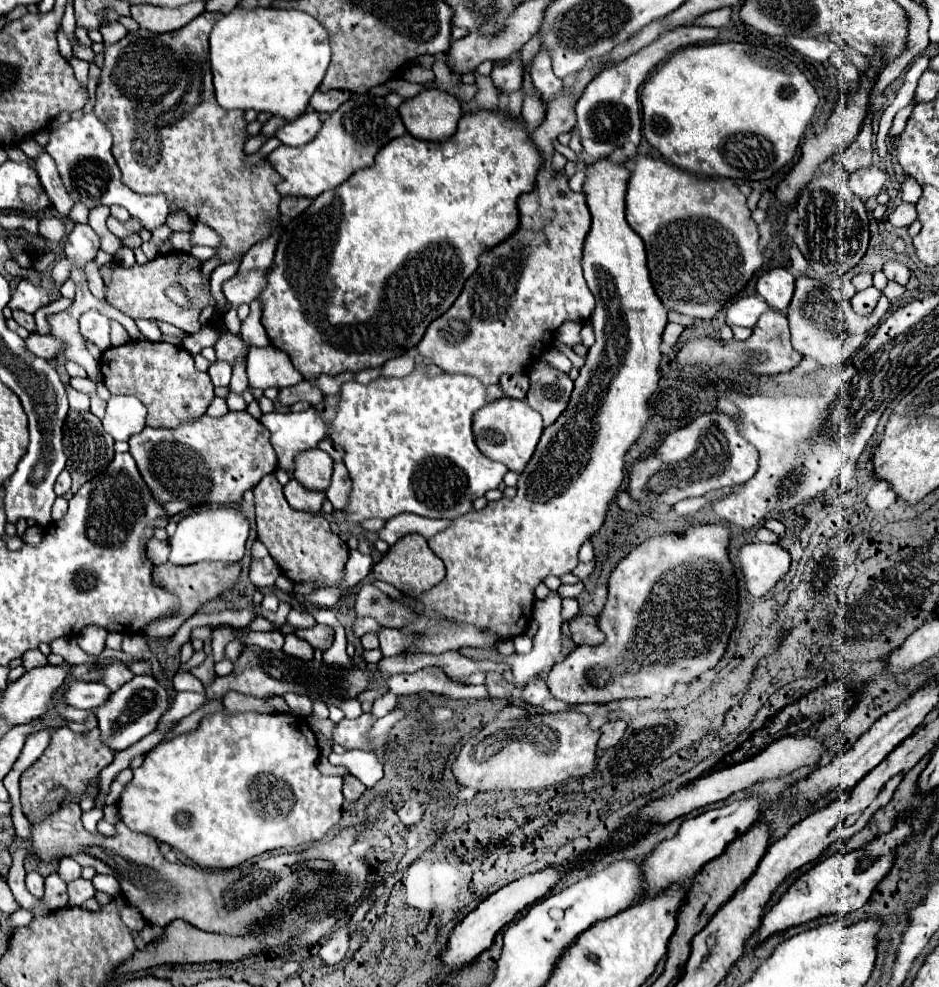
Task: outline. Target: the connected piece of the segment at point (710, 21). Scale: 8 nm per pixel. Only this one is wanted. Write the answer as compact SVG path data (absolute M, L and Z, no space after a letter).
M718 9L714 13L706 13L694 21L694 25L706 25L706 27L724 27L730 23L730 9Z

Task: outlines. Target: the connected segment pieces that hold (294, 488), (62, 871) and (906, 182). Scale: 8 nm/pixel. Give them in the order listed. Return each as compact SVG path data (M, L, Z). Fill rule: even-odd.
M296 479L288 481L288 485L284 487L284 495L290 507L300 509L300 511L310 511L310 513L318 513L322 509L322 503L326 501L324 491L304 489Z
M64 857L62 861L60 861L60 869L58 869L58 875L66 881L66 883L70 883L70 881L74 881L74 879L78 879L80 877L80 873L82 873L82 867L74 861L74 859L70 859L70 857Z
M904 175L902 181L900 181L900 197L902 197L902 201L918 203L920 193L922 193L922 189L920 189L918 181L914 181L914 177L910 177L910 175Z

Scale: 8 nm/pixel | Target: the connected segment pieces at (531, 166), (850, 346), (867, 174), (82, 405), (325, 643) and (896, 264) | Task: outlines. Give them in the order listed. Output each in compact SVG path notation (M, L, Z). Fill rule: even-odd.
M480 109L476 113L464 113L458 123L458 131L442 143L418 141L408 133L406 133L406 137L398 137L398 139L390 141L388 145L384 145L380 149L380 153L376 153L374 167L360 169L358 173L354 173L348 181L344 181L336 189L324 191L320 197L316 197L312 201L312 205L302 215L298 215L296 219L282 225L280 243L276 249L274 263L268 269L266 287L256 297L256 301L260 301L260 305L262 305L262 325L270 337L270 343L274 347L282 349L284 353L288 353L290 361L304 375L304 379L312 379L320 373L338 375L344 371L362 371L362 369L382 367L388 359L400 357L406 351L414 349L422 341L428 325L452 307L452 303L460 295L466 279L476 271L478 255L496 247L500 241L504 241L508 235L514 233L514 229L518 227L516 201L522 193L528 193L534 189L534 179L536 179L540 165L542 165L542 157L540 157L538 149L534 147L534 143L528 139L524 123L518 119L510 119L502 111L482 111ZM322 279L332 281L332 291L326 285L322 285Z
M804 275L796 279L796 291L792 297L792 303L788 307L788 321L790 321L790 331L792 331L792 347L798 349L802 355L814 357L822 367L834 367L850 359L852 353L856 353L866 335L868 329L878 325L878 321L884 317L890 309L890 301L880 297L874 313L870 317L856 315L850 307L848 301L840 299L838 301L838 291L824 285L820 279Z
M870 165L870 167L860 169L860 171L850 175L850 189L862 201L868 201L870 197L876 197L884 189L884 183L886 183L886 175L876 165Z
M66 385L66 393L68 393L68 401L70 401L72 411L80 411L80 413L90 411L90 395L76 391L72 385Z
M314 625L310 629L296 629L294 635L308 641L312 647L320 647L322 651L326 651L334 641L334 629L328 625Z
M888 261L882 271L884 271L884 275L886 275L888 279L898 281L898 283L902 283L902 285L906 285L908 279L910 279L910 269L908 269L904 263L900 263L900 261Z

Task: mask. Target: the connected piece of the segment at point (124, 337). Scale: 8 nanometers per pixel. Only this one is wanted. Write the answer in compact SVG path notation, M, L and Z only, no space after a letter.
M112 321L110 325L112 325L112 333L110 333L112 345L122 345L122 343L128 343L128 341L130 341L128 331L126 331L118 321Z

